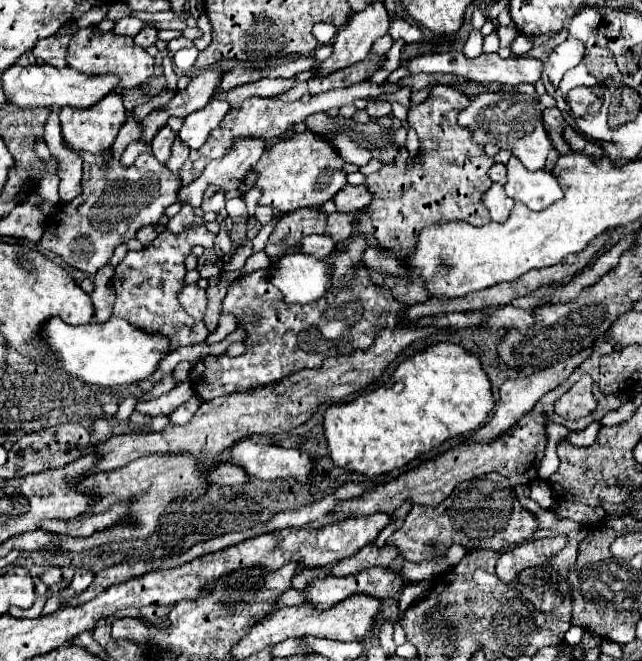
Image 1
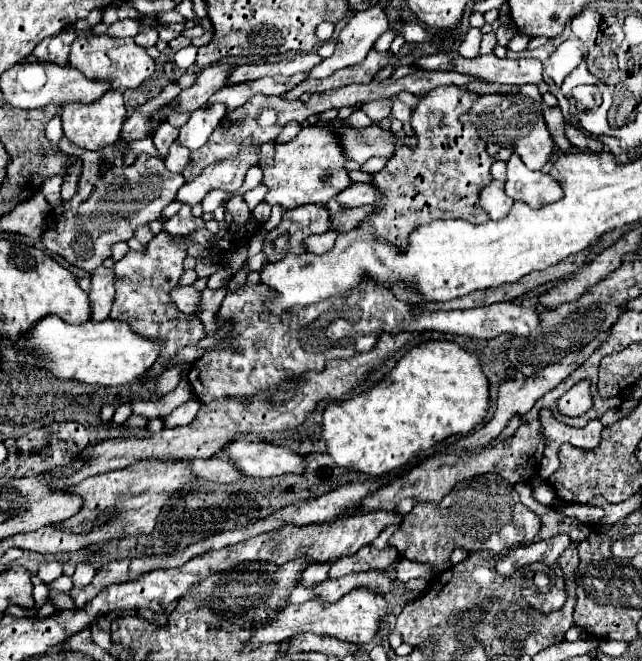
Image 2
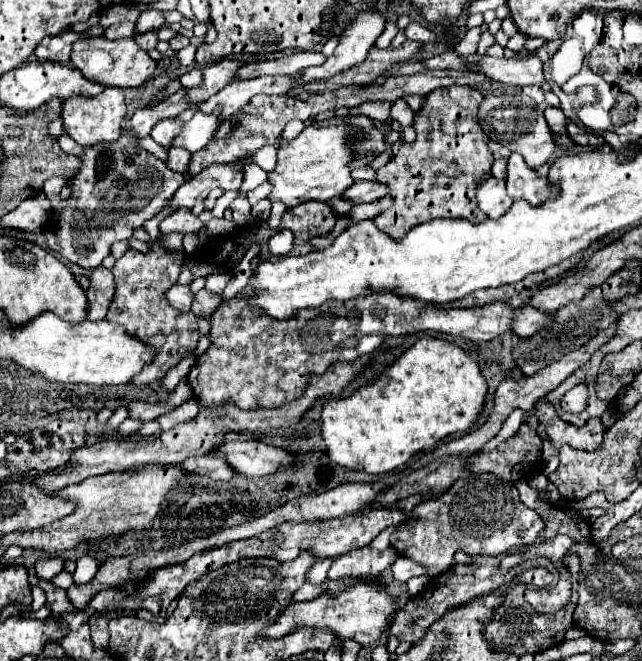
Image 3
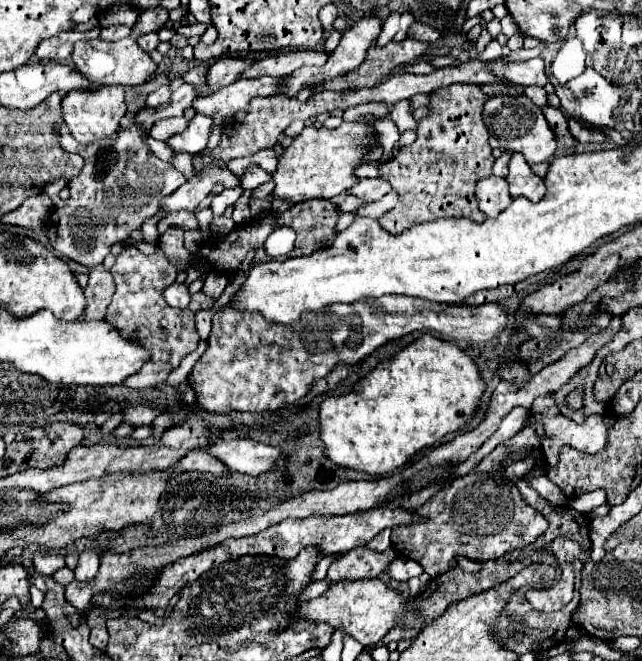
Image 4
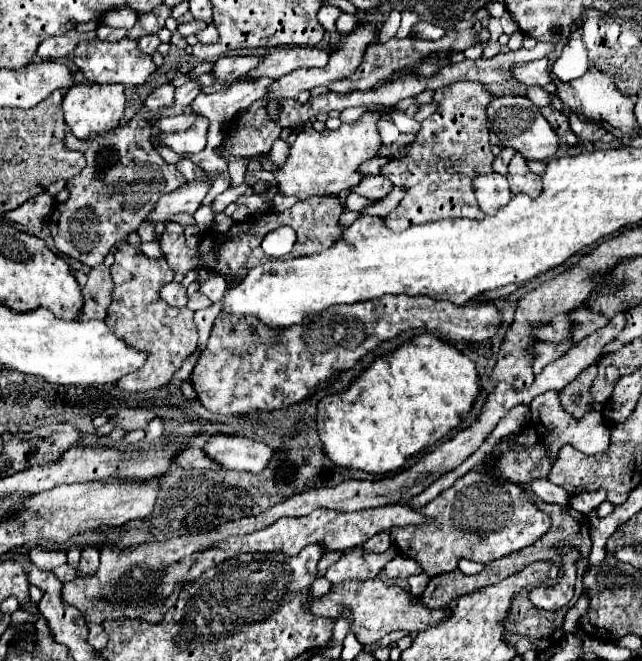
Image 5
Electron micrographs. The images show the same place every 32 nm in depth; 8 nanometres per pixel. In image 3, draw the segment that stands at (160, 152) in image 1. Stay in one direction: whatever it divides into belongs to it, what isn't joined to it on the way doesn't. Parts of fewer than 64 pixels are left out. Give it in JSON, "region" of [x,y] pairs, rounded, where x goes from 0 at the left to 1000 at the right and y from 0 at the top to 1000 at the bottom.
{"region":[[[259,179],[259,182],[249,182],[240,194],[237,194],[237,209],[243,212],[243,215],[249,215],[252,221],[265,221],[265,212],[271,209],[271,206],[277,206],[280,203],[280,194],[287,191],[287,185],[283,182],[277,182],[277,179]]]}

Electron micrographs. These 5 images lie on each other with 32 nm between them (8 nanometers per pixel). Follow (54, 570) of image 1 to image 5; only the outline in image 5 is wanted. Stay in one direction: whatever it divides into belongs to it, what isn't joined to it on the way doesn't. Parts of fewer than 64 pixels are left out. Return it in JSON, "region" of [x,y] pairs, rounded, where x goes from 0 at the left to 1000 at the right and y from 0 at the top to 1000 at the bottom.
{"region":[[[50,829],[44,834],[47,847],[59,853],[69,862],[84,862],[87,856],[103,850],[103,835],[100,832],[69,832],[69,829]]]}

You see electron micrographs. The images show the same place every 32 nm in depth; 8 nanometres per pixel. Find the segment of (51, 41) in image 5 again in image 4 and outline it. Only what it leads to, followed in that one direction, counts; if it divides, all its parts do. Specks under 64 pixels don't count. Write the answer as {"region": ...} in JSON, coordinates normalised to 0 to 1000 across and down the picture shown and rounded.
{"region":[[[153,42],[140,45],[140,48],[118,48],[118,45],[106,45],[93,54],[65,61],[62,70],[56,73],[56,85],[69,94],[69,91],[103,91],[112,82],[112,73],[121,61],[137,61],[137,57],[153,57]]]}

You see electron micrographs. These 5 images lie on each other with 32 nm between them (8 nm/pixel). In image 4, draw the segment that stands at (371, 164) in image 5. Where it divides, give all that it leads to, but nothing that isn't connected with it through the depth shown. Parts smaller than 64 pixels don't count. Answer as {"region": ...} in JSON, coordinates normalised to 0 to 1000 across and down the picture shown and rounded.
{"region":[[[581,244],[558,251],[551,259],[551,263],[555,263],[558,269],[584,269],[589,266],[589,259],[590,259],[590,245]]]}

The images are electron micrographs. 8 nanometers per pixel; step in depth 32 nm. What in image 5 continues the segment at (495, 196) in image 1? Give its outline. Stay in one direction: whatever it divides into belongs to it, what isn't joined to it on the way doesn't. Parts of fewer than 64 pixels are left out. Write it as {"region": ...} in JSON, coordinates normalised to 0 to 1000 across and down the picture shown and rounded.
{"region":[[[763,260],[754,266],[738,266],[735,281],[741,287],[741,303],[751,315],[751,321],[769,324],[779,312],[791,309],[798,290],[791,284],[791,272],[782,263]]]}

